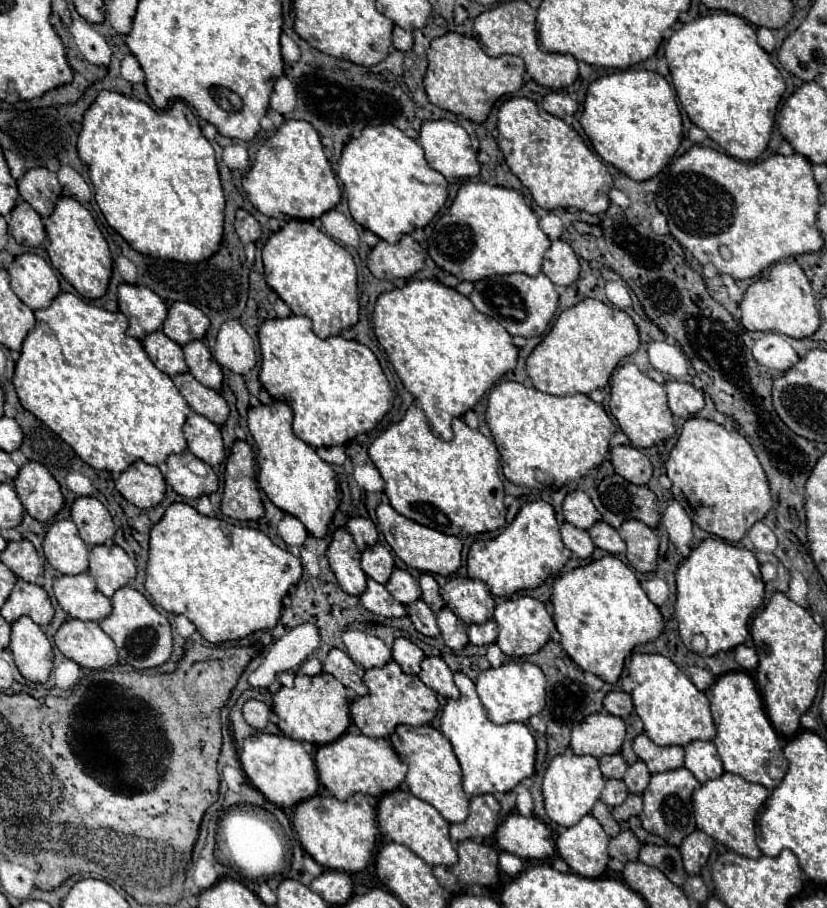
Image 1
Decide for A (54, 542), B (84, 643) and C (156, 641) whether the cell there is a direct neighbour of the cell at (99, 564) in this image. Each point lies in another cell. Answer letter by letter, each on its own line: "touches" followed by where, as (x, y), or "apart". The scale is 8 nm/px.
A: touches (87, 559)
B: apart
C: touches (120, 588)

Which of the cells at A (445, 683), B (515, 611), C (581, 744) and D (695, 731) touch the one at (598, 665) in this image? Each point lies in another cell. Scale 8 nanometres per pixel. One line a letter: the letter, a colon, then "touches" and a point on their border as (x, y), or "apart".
A: apart
B: touches (552, 619)
C: apart
D: touches (627, 660)

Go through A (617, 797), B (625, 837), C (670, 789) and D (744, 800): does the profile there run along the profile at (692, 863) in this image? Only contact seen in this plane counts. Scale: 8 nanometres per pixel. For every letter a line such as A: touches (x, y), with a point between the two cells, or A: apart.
A: apart
B: apart
C: touches (685, 836)
D: touches (706, 834)

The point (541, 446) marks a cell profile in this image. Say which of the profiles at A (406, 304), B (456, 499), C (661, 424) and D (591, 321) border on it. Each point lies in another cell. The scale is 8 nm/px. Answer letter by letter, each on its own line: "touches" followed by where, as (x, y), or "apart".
A: touches (492, 387)
B: touches (498, 454)
C: touches (614, 420)
D: touches (556, 394)

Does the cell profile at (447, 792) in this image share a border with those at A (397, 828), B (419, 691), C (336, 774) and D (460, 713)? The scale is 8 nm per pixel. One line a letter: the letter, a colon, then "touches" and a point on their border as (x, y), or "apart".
A: touches (430, 804)
B: touches (409, 725)
C: touches (400, 757)
D: touches (457, 761)

